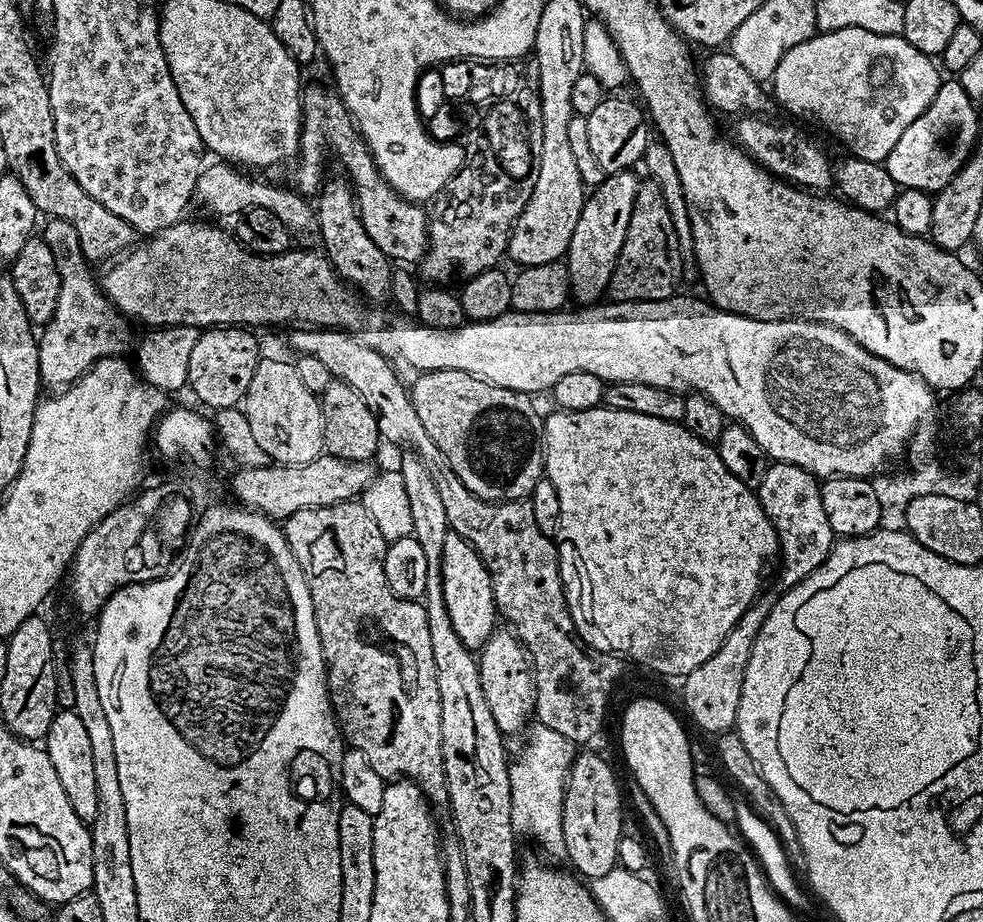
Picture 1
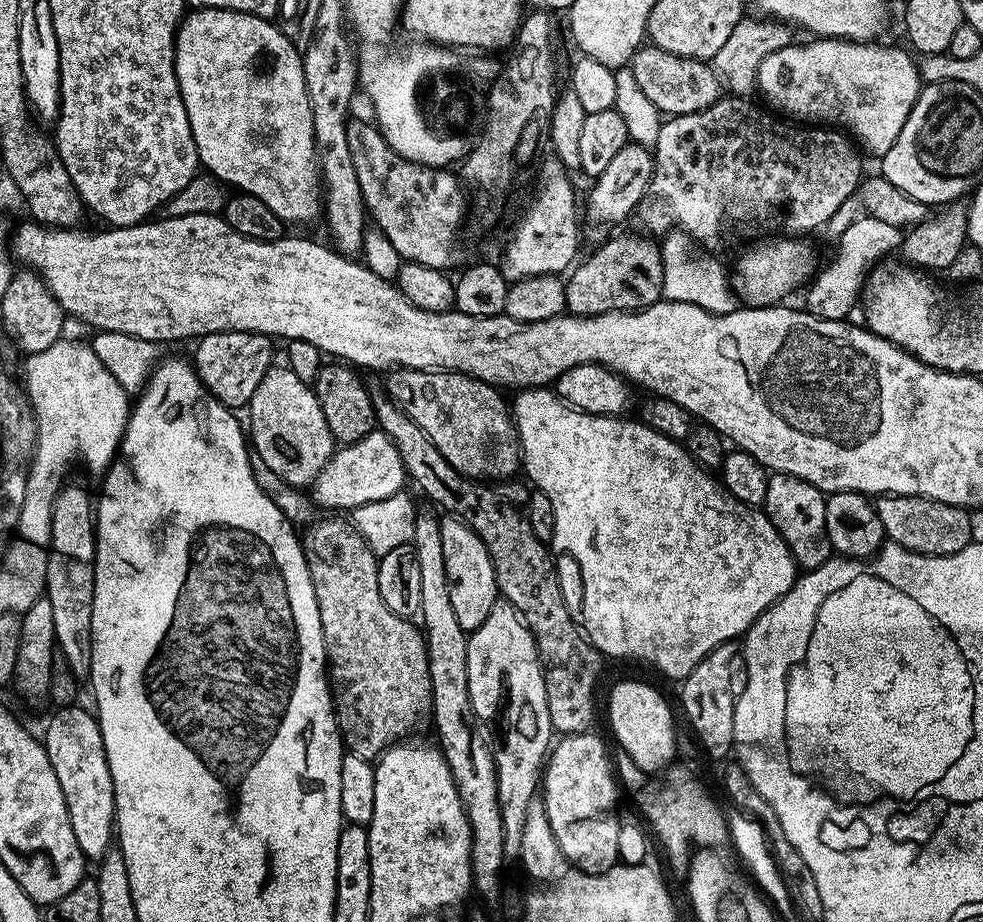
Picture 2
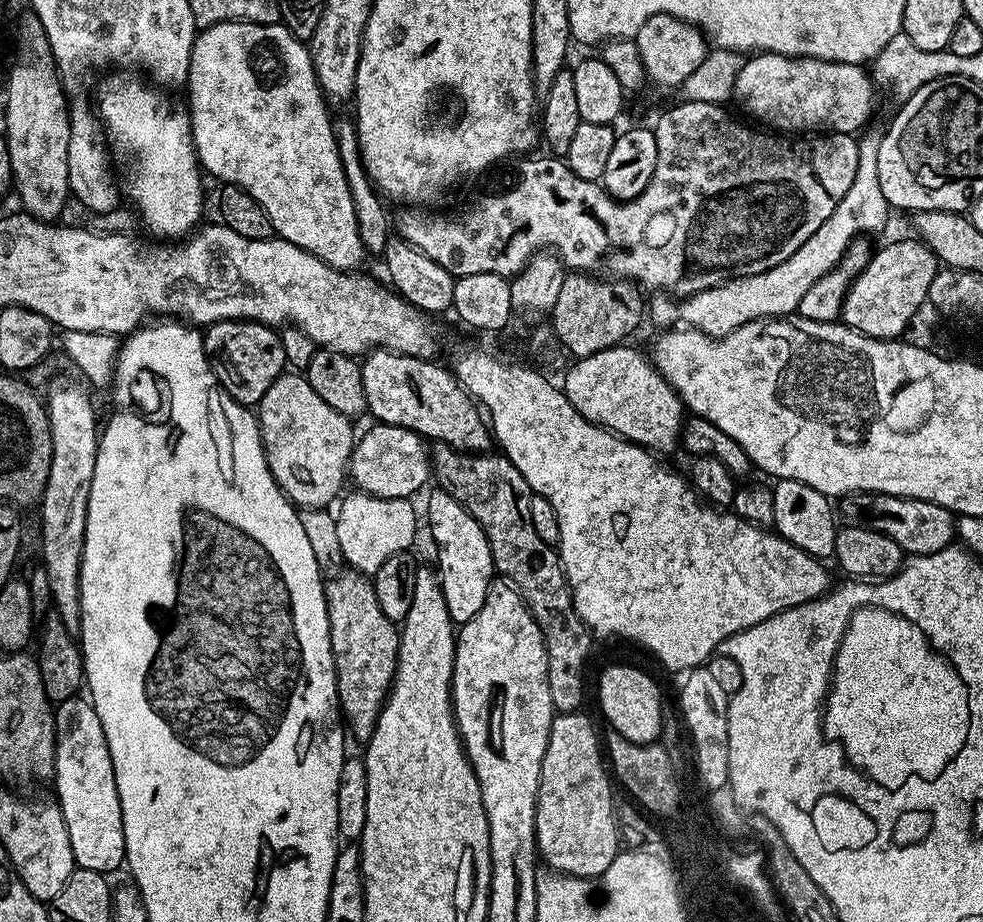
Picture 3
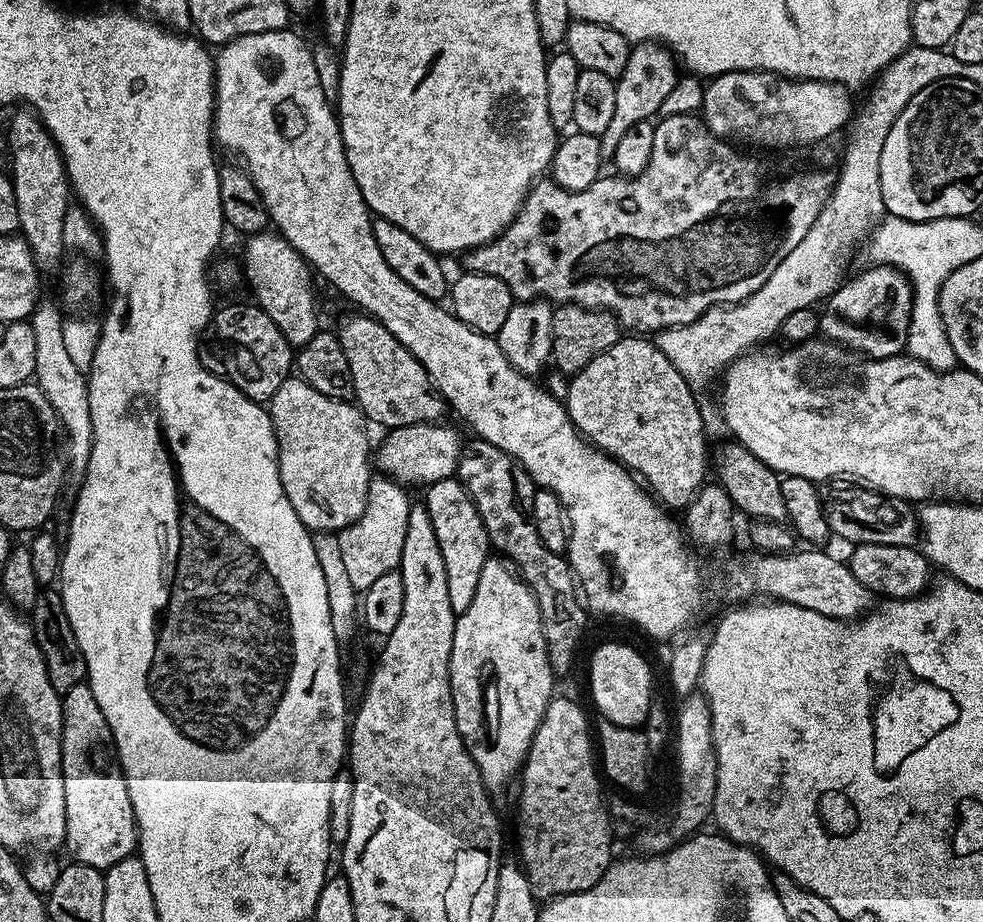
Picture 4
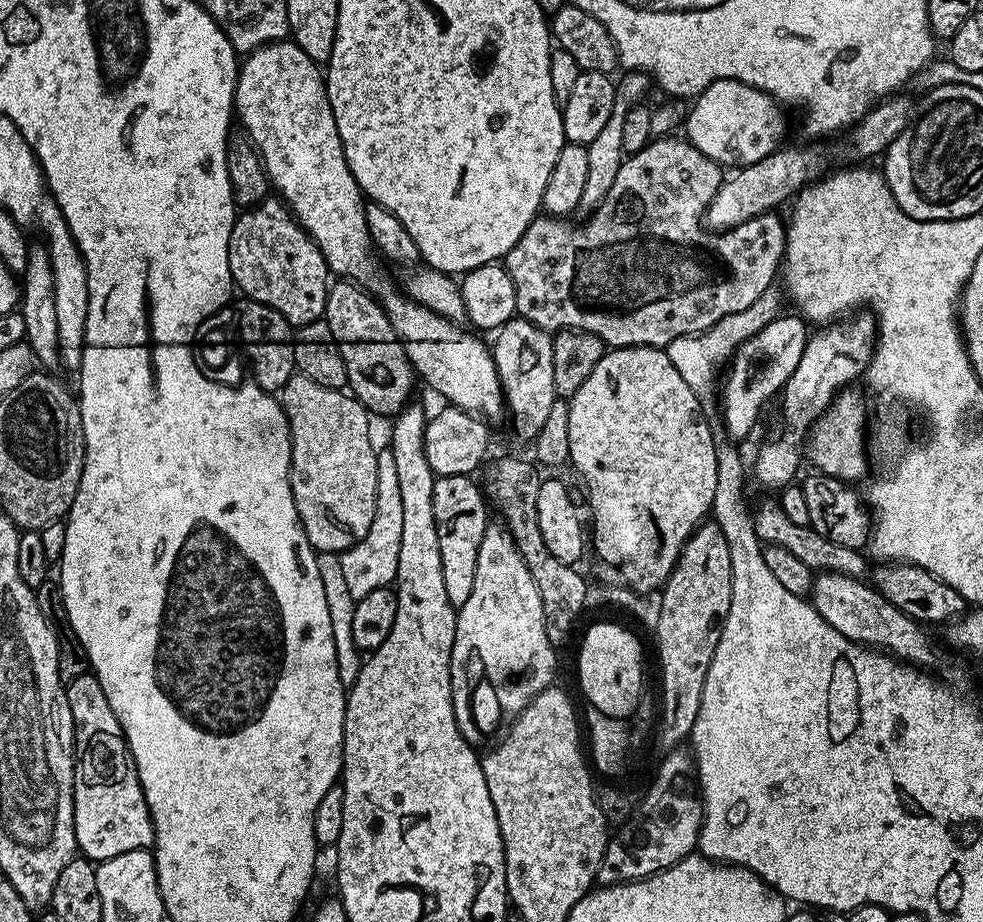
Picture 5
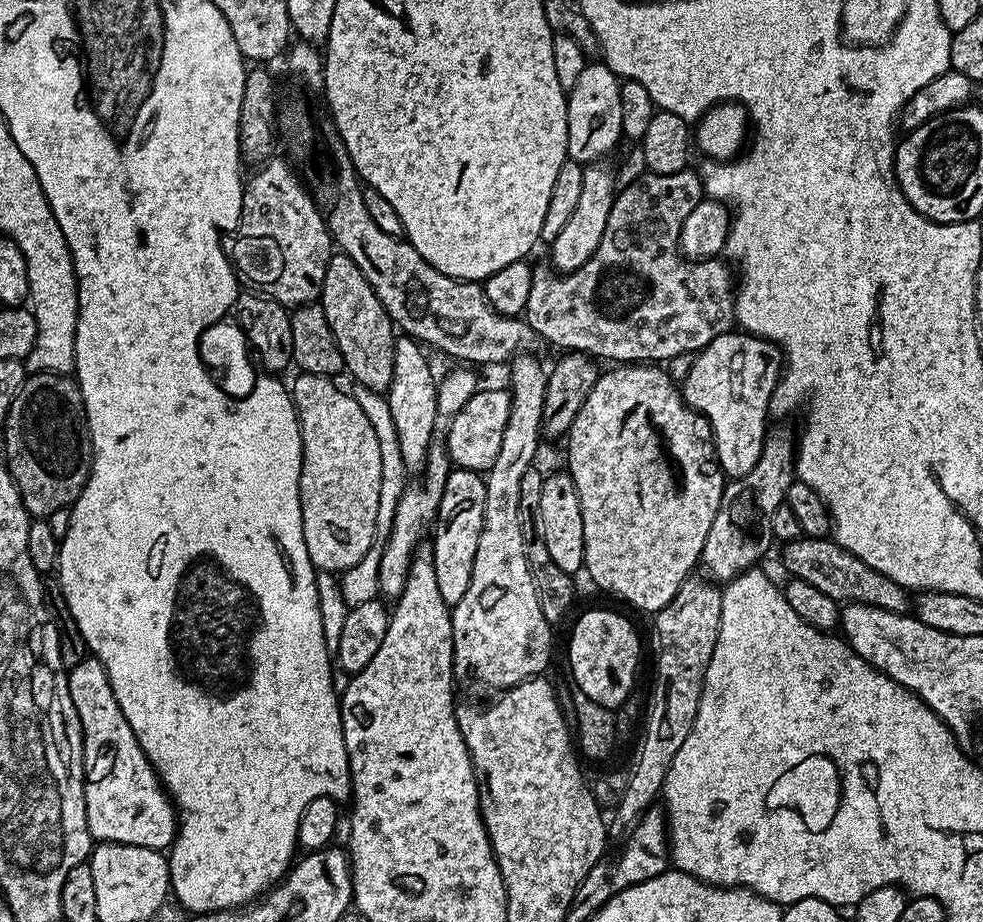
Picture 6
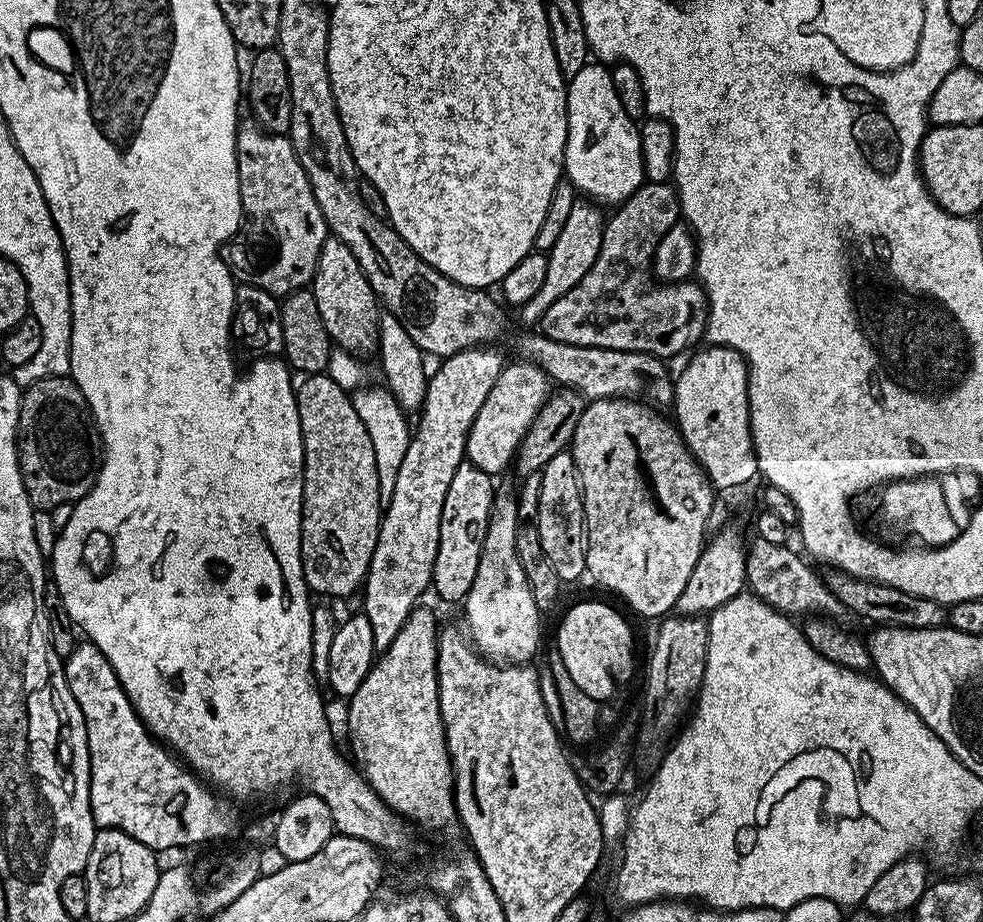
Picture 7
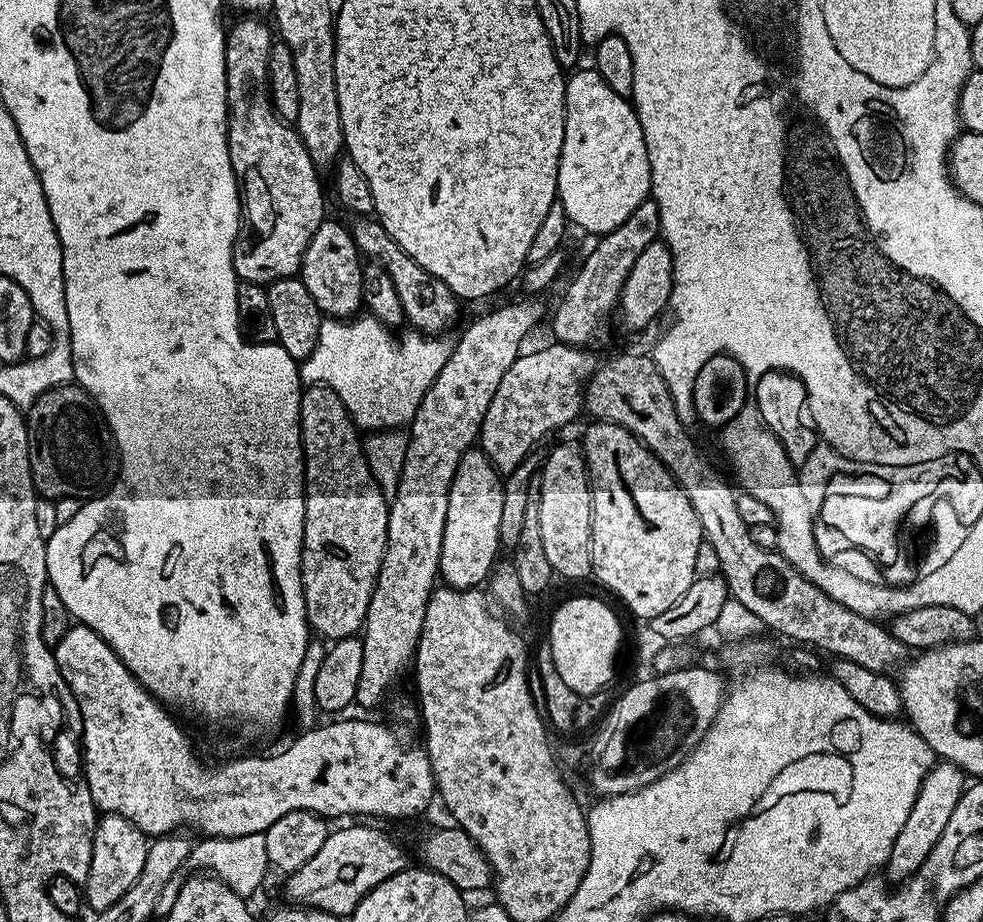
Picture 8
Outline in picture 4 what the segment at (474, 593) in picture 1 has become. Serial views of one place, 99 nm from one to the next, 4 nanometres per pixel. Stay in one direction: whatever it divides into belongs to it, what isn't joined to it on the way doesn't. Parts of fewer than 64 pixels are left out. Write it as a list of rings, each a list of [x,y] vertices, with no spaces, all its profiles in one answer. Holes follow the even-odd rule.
[[[453,478],[427,485],[428,492],[422,503],[434,522],[434,535],[438,537],[438,550],[442,550],[442,562],[446,562],[446,586],[450,590],[450,606],[459,614],[474,602],[474,590],[478,590],[478,578],[482,578],[482,566],[490,559],[490,545],[486,526],[474,506],[472,496],[459,479]]]

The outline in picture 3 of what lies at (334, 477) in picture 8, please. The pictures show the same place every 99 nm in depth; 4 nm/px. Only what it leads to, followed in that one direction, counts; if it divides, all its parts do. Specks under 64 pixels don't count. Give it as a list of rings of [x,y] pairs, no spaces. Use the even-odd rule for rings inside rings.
[[[281,374],[258,405],[264,456],[276,483],[293,504],[301,509],[324,508],[345,491],[344,480],[346,484],[354,447],[354,435],[348,425],[351,423],[349,417],[326,406],[303,375],[288,375]]]

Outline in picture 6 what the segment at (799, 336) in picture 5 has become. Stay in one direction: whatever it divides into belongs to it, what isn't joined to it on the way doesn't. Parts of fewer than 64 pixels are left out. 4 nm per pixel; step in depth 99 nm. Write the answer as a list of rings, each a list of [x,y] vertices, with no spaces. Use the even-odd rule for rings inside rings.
[[[740,330],[723,332],[691,359],[680,389],[689,408],[710,421],[716,457],[725,477],[745,476],[758,462],[768,433],[766,420],[770,418],[773,390],[781,375],[779,348]]]

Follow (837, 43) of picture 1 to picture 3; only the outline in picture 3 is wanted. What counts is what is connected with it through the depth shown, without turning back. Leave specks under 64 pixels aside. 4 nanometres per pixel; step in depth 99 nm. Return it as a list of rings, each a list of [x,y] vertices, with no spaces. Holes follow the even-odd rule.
[[[761,51],[745,59],[736,76],[732,95],[735,102],[753,116],[753,121],[761,120],[764,123],[761,125],[771,126],[784,134],[856,134],[871,118],[872,103],[876,100],[873,77],[864,71],[858,64]]]

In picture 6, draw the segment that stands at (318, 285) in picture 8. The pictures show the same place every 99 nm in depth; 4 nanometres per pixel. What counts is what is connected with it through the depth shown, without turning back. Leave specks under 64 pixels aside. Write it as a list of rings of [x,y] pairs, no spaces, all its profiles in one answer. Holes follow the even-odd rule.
[[[345,254],[332,255],[326,266],[326,278],[322,281],[318,303],[322,310],[326,310],[326,322],[330,322],[330,330],[334,330],[334,342],[338,342],[338,350],[342,350],[347,375],[352,375],[357,385],[381,394],[387,393],[390,380],[394,378],[397,333],[387,310],[366,280],[366,275],[362,274],[351,257]]]

